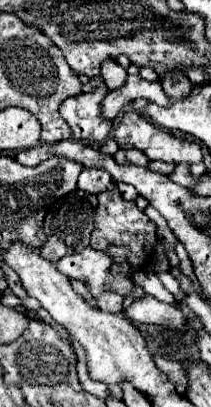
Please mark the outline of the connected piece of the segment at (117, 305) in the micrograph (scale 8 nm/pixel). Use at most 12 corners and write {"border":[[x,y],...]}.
{"border":[[103,293],[97,297],[103,311],[121,313],[123,297],[115,293]]}

